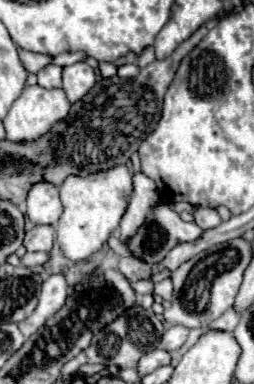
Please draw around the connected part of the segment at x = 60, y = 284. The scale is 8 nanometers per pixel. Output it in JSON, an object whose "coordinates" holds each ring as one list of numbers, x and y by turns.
{"coordinates":[[54,274,48,276,42,284,42,292,40,292,40,302,36,306,36,310,32,312,32,316,28,316,24,322,18,324,20,332,28,338,30,334,34,334,38,328,42,328,48,320,48,316,52,316,54,312,58,312,64,306,68,294,68,286,62,274]]}

